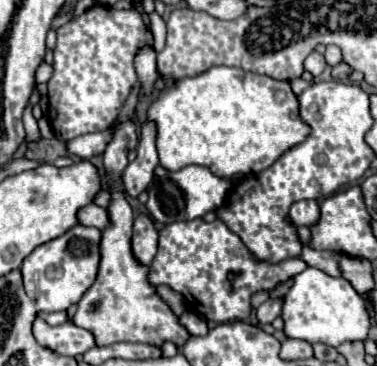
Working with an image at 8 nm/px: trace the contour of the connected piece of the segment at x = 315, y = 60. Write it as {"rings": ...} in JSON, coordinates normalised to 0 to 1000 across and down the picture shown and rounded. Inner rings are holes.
{"rings":[[[828,142],[828,148],[817,148],[817,158],[806,164],[806,186],[812,186],[833,213],[844,213],[844,208],[859,197],[859,186],[865,186],[865,164],[859,164],[854,148]]]}

